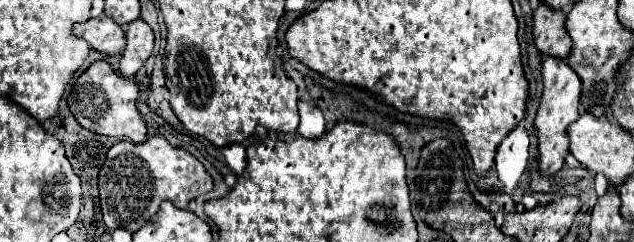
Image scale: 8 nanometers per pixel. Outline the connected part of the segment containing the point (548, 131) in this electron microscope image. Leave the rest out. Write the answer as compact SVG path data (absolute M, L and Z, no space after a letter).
M546 56L542 64L542 84L544 92L538 104L538 114L534 120L536 126L536 136L538 136L538 156L540 156L540 174L542 176L552 176L556 174L568 156L568 136L564 132L568 126L580 116L580 78L564 60L556 60Z

